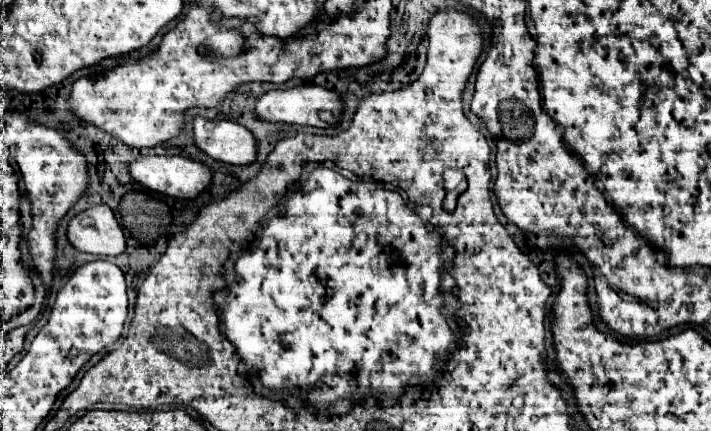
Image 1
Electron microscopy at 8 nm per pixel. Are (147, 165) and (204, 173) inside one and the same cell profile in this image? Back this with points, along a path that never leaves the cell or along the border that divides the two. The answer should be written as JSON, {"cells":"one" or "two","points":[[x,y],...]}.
{"cells":"one","points":[[148,165]]}

